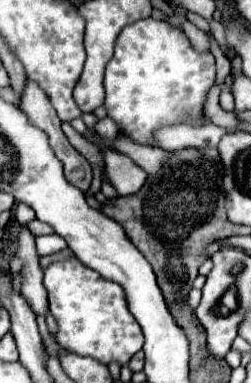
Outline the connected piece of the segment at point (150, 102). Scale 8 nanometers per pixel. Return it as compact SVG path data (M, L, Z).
M143 18L123 28L115 42L115 54L105 68L107 98L103 106L123 136L147 146L157 128L207 124L203 104L213 84L215 56L211 52L197 52L185 32L169 22Z

